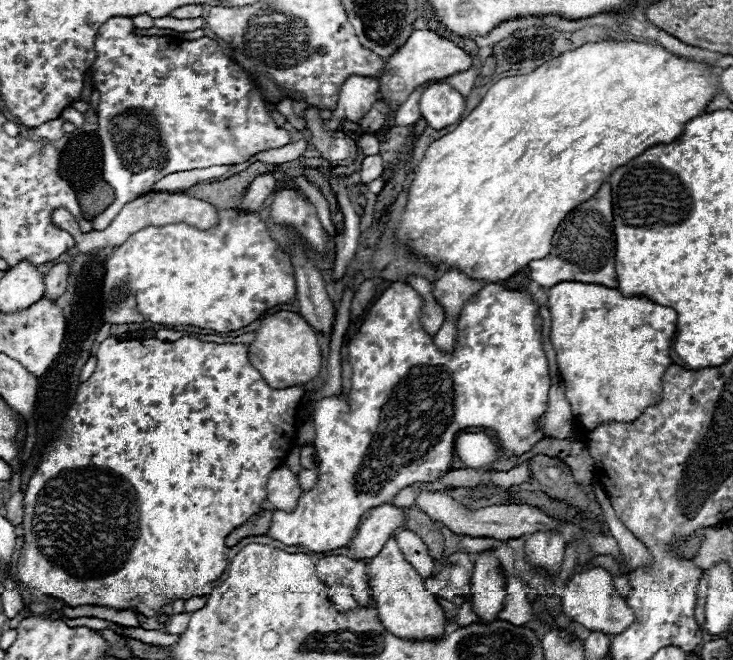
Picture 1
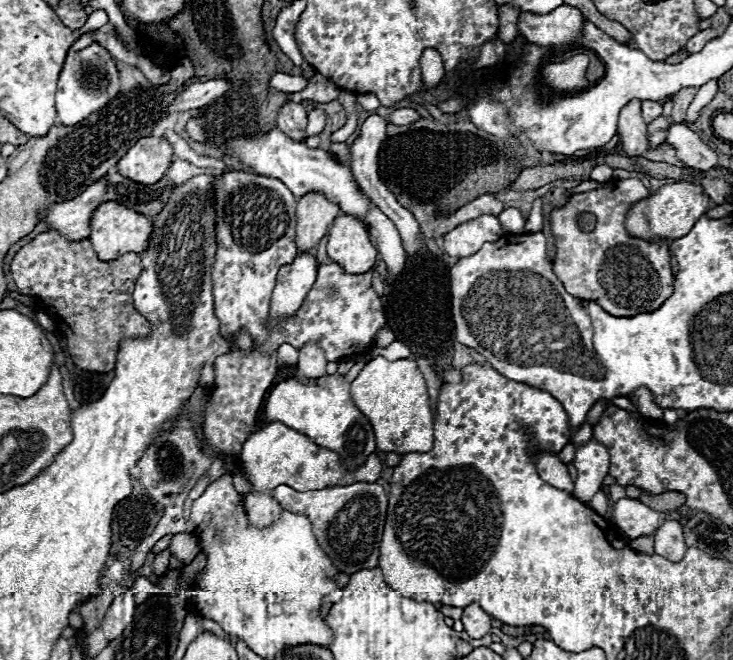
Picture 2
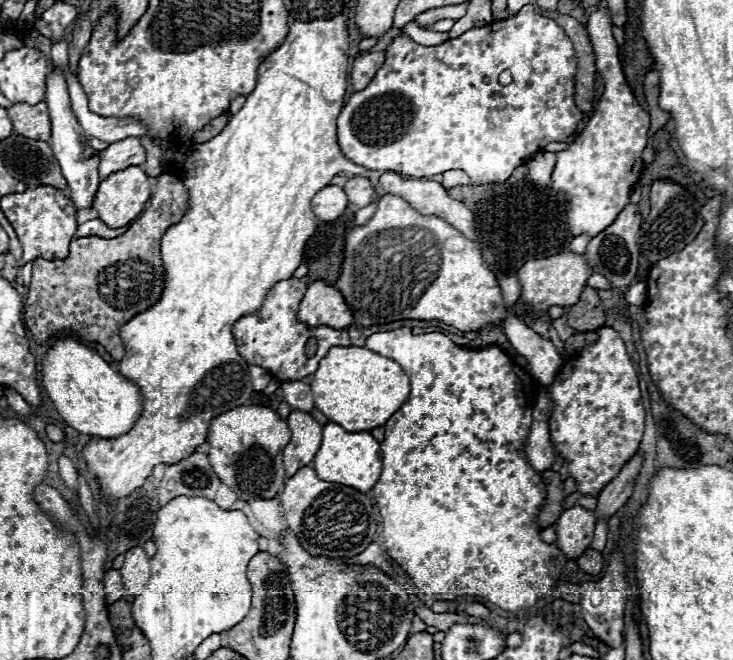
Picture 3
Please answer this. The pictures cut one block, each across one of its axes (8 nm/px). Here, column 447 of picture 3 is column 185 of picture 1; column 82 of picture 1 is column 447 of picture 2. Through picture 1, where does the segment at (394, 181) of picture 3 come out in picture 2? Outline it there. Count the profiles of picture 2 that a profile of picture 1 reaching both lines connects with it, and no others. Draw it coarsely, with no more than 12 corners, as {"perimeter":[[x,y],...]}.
{"perimeter":[[480,216],[444,234],[448,256],[464,258],[504,236],[496,216]]}

